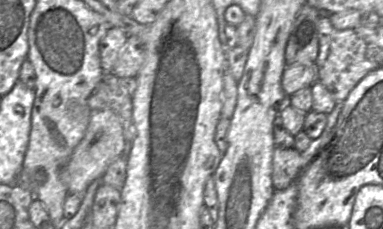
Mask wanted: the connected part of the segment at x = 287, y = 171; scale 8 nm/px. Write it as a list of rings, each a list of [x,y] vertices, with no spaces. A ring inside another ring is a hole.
[[[276,146],[272,159],[272,183],[275,191],[286,189],[293,181],[296,181],[301,173],[301,153],[292,148]]]

